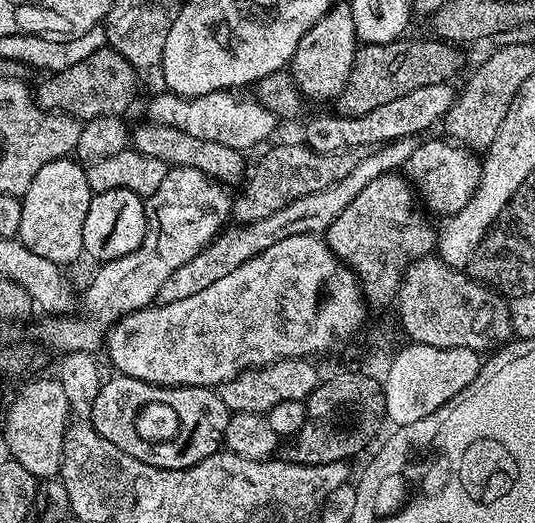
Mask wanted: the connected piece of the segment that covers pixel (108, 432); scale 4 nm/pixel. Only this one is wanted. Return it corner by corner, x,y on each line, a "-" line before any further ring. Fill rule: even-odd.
112,375
109,381
107,378
101,384
98,395
92,400
91,422
94,431
98,431
98,435
102,435
102,439
108,439
110,443
114,443
114,447
118,447
118,451
126,451
126,455
134,455
134,459
142,459
142,463
150,463
150,467
158,467
159,469
189,469
194,463
198,463
210,455
221,452
229,416
230,411
226,407
226,403
222,403
219,392
215,388
206,385
202,387
194,387
193,385
173,385
171,387
151,385
133,377
-
145,402
166,403
174,409
180,424
176,437
164,442
148,442
142,439
142,436
135,430
134,420
137,413
140,412
142,403

